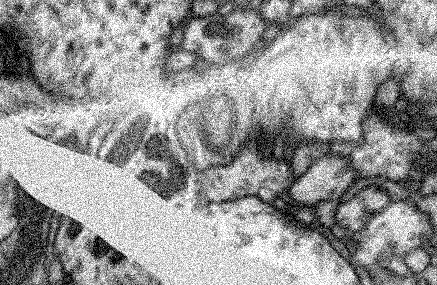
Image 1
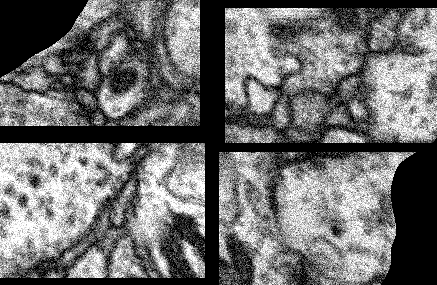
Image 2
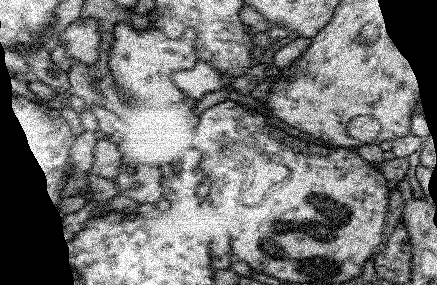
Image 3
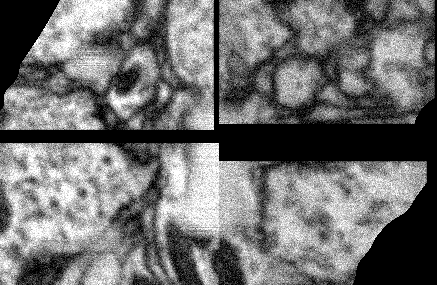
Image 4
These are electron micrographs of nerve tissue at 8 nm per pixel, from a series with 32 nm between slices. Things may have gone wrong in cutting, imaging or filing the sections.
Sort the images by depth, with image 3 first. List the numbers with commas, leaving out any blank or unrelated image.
3, 2, 4, 1

